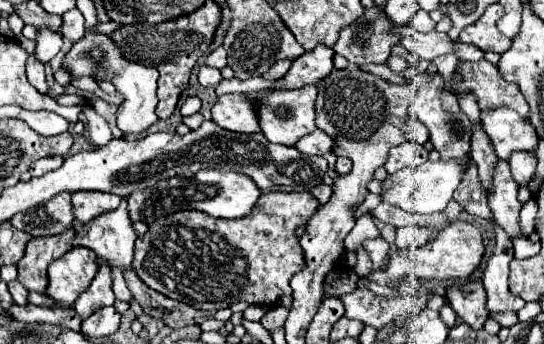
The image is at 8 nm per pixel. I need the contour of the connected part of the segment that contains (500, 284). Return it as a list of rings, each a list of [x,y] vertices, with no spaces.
[[[496,228],[496,250],[486,264],[482,284],[486,288],[486,308],[488,312],[506,312],[506,310],[520,310],[526,302],[522,298],[512,296],[508,290],[508,264],[514,256],[512,240]]]

